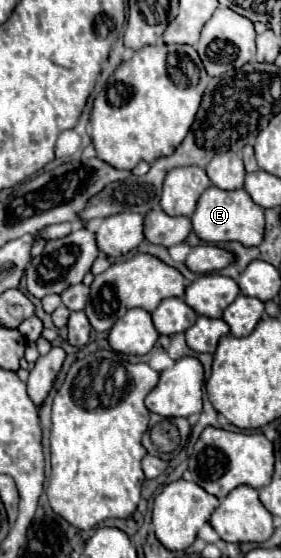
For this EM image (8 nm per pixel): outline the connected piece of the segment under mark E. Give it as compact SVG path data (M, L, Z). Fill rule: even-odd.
M209 186L197 204L195 214L191 216L193 220L193 232L205 240L205 242L229 242L229 240L237 240L241 244L249 244L249 246L257 246L261 244L261 236L265 230L265 218L263 218L263 208L257 206L251 196L241 188L241 190L219 190L217 186Z

